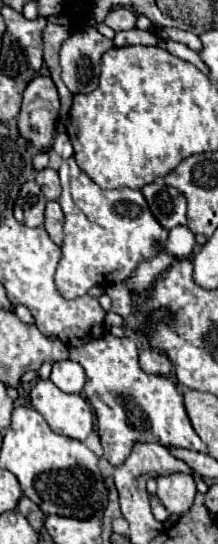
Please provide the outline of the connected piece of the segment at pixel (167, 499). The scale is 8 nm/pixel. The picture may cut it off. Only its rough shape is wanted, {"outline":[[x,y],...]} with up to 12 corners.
{"outline":[[189,474],[157,478],[169,514],[185,516],[195,498]]}

